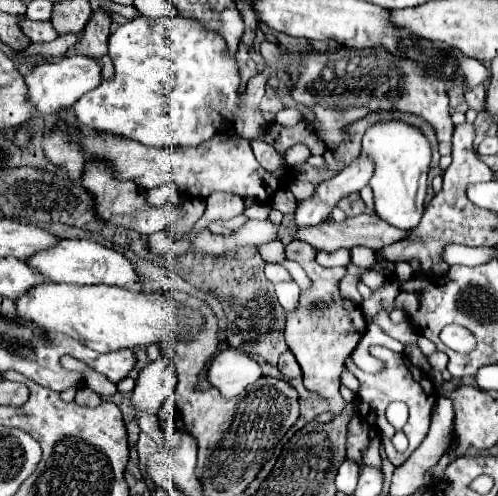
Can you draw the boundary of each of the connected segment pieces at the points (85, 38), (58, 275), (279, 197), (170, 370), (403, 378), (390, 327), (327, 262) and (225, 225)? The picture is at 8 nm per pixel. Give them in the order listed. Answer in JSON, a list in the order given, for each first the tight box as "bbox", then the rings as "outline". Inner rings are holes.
[{"bbox":[67,10,111,60],"outline":[[[95,10],[87,28],[83,30],[81,40],[67,50],[67,56],[87,56],[93,60],[101,60],[107,56],[107,40],[109,40],[111,16],[107,10]]]},{"bbox":[27,240,139,288],"outline":[[[59,240],[55,246],[29,256],[27,266],[37,270],[49,282],[57,284],[113,284],[139,288],[139,280],[131,262],[123,254],[91,240]]]},{"bbox":[268,188,297,214],"outline":[[[280,188],[269,199],[268,204],[271,208],[279,210],[283,214],[295,213],[297,200],[289,188]]]},{"bbox":[133,356,175,414],"outline":[[[161,356],[147,364],[137,378],[133,390],[133,406],[151,414],[163,406],[167,398],[171,398],[175,390],[175,364],[171,356]]]},{"bbox":[347,346,437,464],"outline":[[[371,346],[369,352],[385,364],[385,370],[383,370],[383,372],[379,372],[379,374],[367,374],[367,372],[359,370],[351,360],[347,360],[347,368],[349,368],[349,370],[359,378],[359,382],[361,382],[361,392],[359,392],[359,398],[357,398],[357,402],[359,402],[359,412],[363,414],[363,418],[365,418],[369,424],[381,428],[381,432],[385,434],[383,448],[385,448],[389,462],[391,462],[391,464],[403,464],[403,462],[411,456],[411,452],[413,452],[415,448],[418,448],[421,442],[425,440],[425,436],[427,436],[427,432],[429,432],[431,413],[437,400],[437,390],[433,388],[431,380],[429,380],[427,376],[423,376],[423,374],[409,362],[409,358],[407,358],[405,354],[397,354],[397,352],[393,352],[393,350],[385,348],[385,346]],[[395,400],[405,402],[405,404],[409,406],[409,420],[407,420],[407,424],[403,426],[403,434],[405,434],[407,440],[409,440],[409,448],[407,448],[405,452],[397,452],[395,446],[391,444],[391,438],[393,438],[393,434],[395,434],[395,428],[393,428],[393,426],[387,422],[387,418],[385,418],[385,408],[387,408],[387,404],[389,404],[389,402],[395,402]]]},{"bbox":[375,316,419,344],"outline":[[[379,316],[379,320],[375,320],[375,324],[379,324],[383,330],[385,330],[385,334],[389,334],[391,338],[395,338],[395,340],[399,340],[401,344],[417,344],[417,340],[419,340],[419,334],[411,328],[411,324],[409,322],[401,322],[401,324],[393,324],[391,320],[389,320],[389,316]]]},{"bbox":[317,250,349,266],"outline":[[[337,250],[331,254],[317,252],[317,262],[321,266],[347,266],[349,264],[349,250]]]},{"bbox":[207,216,245,234],"outline":[[[235,216],[231,220],[215,220],[207,228],[215,234],[227,234],[227,232],[233,232],[235,228],[239,228],[243,222],[245,222],[245,216]]]}]

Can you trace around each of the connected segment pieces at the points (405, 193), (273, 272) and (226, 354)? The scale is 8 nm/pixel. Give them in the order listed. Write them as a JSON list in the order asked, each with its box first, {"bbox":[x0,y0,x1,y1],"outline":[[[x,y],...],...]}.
[{"bbox":[361,122,431,230],"outline":[[[381,122],[373,124],[363,136],[361,154],[369,156],[375,164],[369,186],[375,198],[375,212],[399,230],[411,230],[423,216],[427,172],[431,162],[431,148],[427,138],[413,126],[403,122]]]},{"bbox":[265,262,291,282],"outline":[[[267,262],[265,264],[265,276],[271,280],[271,282],[281,282],[281,280],[291,280],[289,272],[279,266],[279,264],[273,264],[273,262]]]},{"bbox":[205,348,261,398],"outline":[[[227,348],[215,356],[209,370],[205,372],[205,380],[215,386],[223,396],[233,398],[241,394],[249,384],[253,384],[261,376],[261,368],[247,354],[237,352],[235,348]]]}]

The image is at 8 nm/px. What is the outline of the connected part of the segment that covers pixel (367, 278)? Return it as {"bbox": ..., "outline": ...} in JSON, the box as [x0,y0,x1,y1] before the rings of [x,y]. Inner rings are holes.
{"bbox":[361,270,383,288],"outline":[[[365,270],[361,274],[361,282],[365,282],[369,288],[379,288],[379,284],[383,284],[383,274],[375,270]]]}

